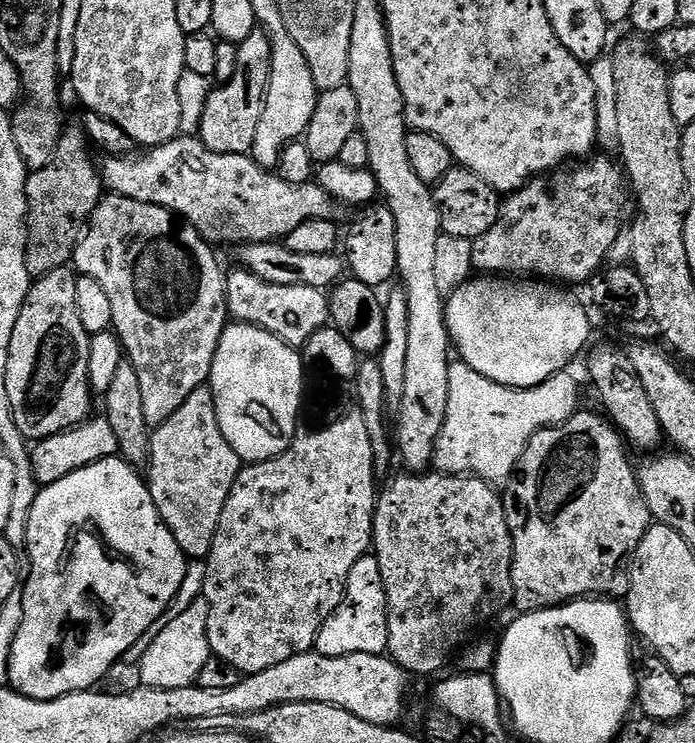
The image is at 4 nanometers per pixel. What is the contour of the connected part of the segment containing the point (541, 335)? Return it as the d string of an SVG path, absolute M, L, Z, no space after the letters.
M484 274L479 278L469 278L459 286L453 288L456 289L453 290L452 296L450 292L450 295L447 297L444 310L451 343L454 345L455 351L456 348L460 351L458 356L461 361L467 363L473 370L477 371L478 374L482 374L486 378L500 383L502 386L506 386L507 388L533 388L534 386L538 386L542 382L550 379L554 374L565 371L565 369L569 367L568 363L570 363L580 351L583 353L585 349L589 347L588 339L592 336L592 320L588 317L587 310L580 305L578 297L571 296L568 292L563 292L563 290L568 290L557 286L555 283L545 282L540 278L505 278L500 274Z

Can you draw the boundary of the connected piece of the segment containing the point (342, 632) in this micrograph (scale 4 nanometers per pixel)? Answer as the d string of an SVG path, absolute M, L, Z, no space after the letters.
M369 554L354 562L354 570L350 570L350 578L344 587L344 601L336 608L335 614L326 618L316 636L314 651L323 656L338 658L346 654L374 654L379 656L388 651L388 603L386 602L386 586L382 582L382 566L378 566L378 558Z

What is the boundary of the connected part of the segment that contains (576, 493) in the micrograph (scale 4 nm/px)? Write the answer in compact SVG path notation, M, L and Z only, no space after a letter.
M578 410L566 422L553 424L550 428L543 428L541 432L535 432L530 438L522 458L518 458L511 481L507 485L507 488L509 487L508 496L506 492L503 497L506 518L512 535L512 598L515 607L520 607L521 613L540 612L544 608L557 608L559 604L588 598L593 594L599 594L604 598L627 597L632 585L630 561L635 557L642 538L648 533L649 527L653 523L652 515L640 489L637 469L634 464L632 468L631 462L628 461L627 451L629 452L629 449L620 433L617 432L616 425L596 410Z

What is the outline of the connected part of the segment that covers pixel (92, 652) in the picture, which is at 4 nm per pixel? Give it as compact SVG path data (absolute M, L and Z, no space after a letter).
M119 455L111 456L102 462L94 462L82 470L74 470L74 474L66 474L66 478L61 478L59 482L43 485L34 498L34 506L30 510L28 519L26 549L27 563L29 560L32 565L29 568L27 565L26 579L22 584L24 617L22 624L18 626L8 663L8 684L13 692L35 700L53 700L71 692L86 692L95 689L99 685L96 683L111 670L112 664L118 663L140 639L141 641L145 639L144 631L171 606L172 599L179 594L180 587L188 576L189 561L178 546L178 542L174 542L174 534L170 534L166 522L162 522L158 514L158 506L154 506L154 498L150 494L145 477L141 473L139 476L136 472L139 471L125 460L121 460Z

